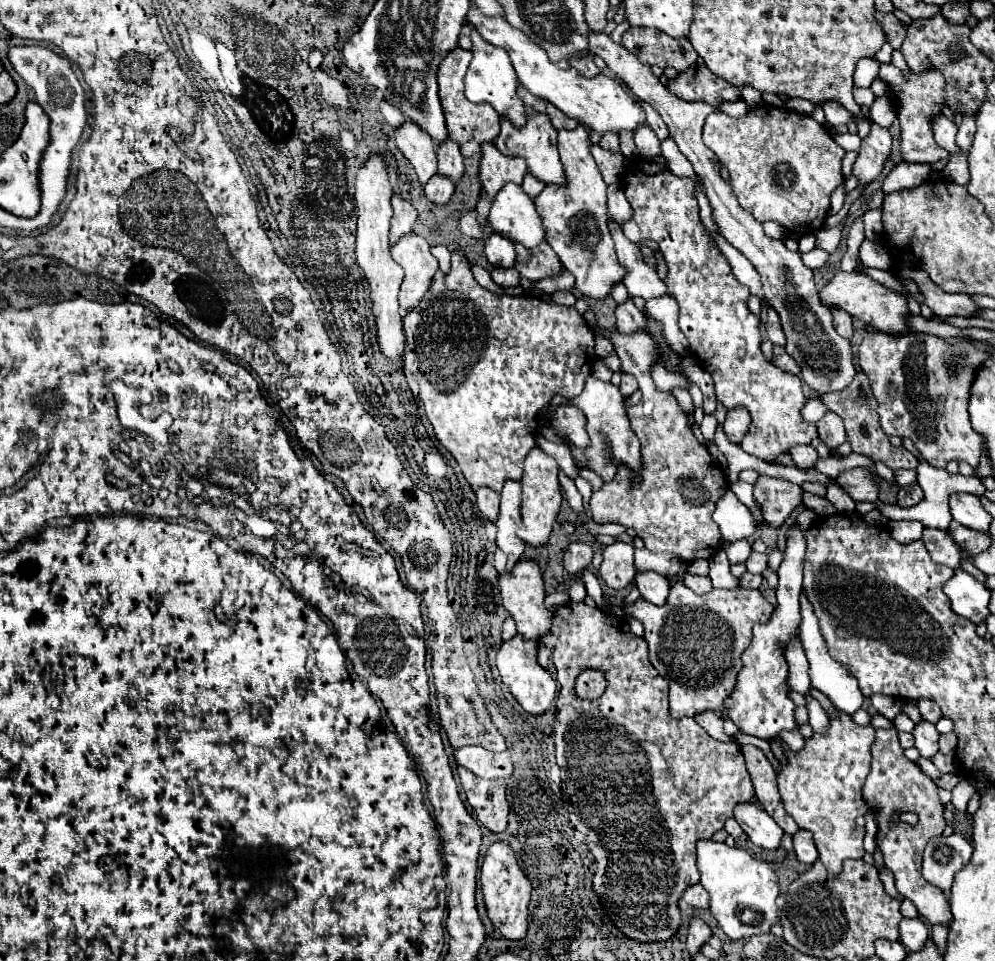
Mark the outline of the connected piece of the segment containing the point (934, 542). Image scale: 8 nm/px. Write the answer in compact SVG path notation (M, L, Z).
M924 528L924 544L938 564L950 566L954 570L960 568L960 548L954 540L950 540L950 534L946 534L944 530Z

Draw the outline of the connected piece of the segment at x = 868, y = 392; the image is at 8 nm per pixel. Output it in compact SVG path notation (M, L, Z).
M858 372L852 380L850 386L846 386L846 390L840 392L830 392L830 394L820 394L824 406L828 412L838 414L844 420L846 426L846 440L852 444L852 452L858 452L862 456L872 458L874 462L882 462L886 466L890 466L890 470L916 470L918 468L918 458L914 454L910 454L906 448L902 446L892 446L892 442L888 440L886 434L882 434L882 428L878 426L878 412L876 412L876 402L874 402L874 394L868 382L868 376L864 372Z

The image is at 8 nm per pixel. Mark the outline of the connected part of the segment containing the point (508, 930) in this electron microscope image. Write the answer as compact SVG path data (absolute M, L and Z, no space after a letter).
M496 842L484 856L484 864L480 868L480 886L486 904L486 912L496 930L508 940L522 940L528 932L528 902L532 894L530 880L522 874L512 848L504 842Z

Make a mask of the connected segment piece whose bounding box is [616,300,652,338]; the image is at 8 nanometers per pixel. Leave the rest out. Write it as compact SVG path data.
M628 300L626 304L622 304L622 306L616 308L616 320L618 320L618 332L620 334L644 332L644 334L648 334L652 338L644 314L632 304L632 300Z

